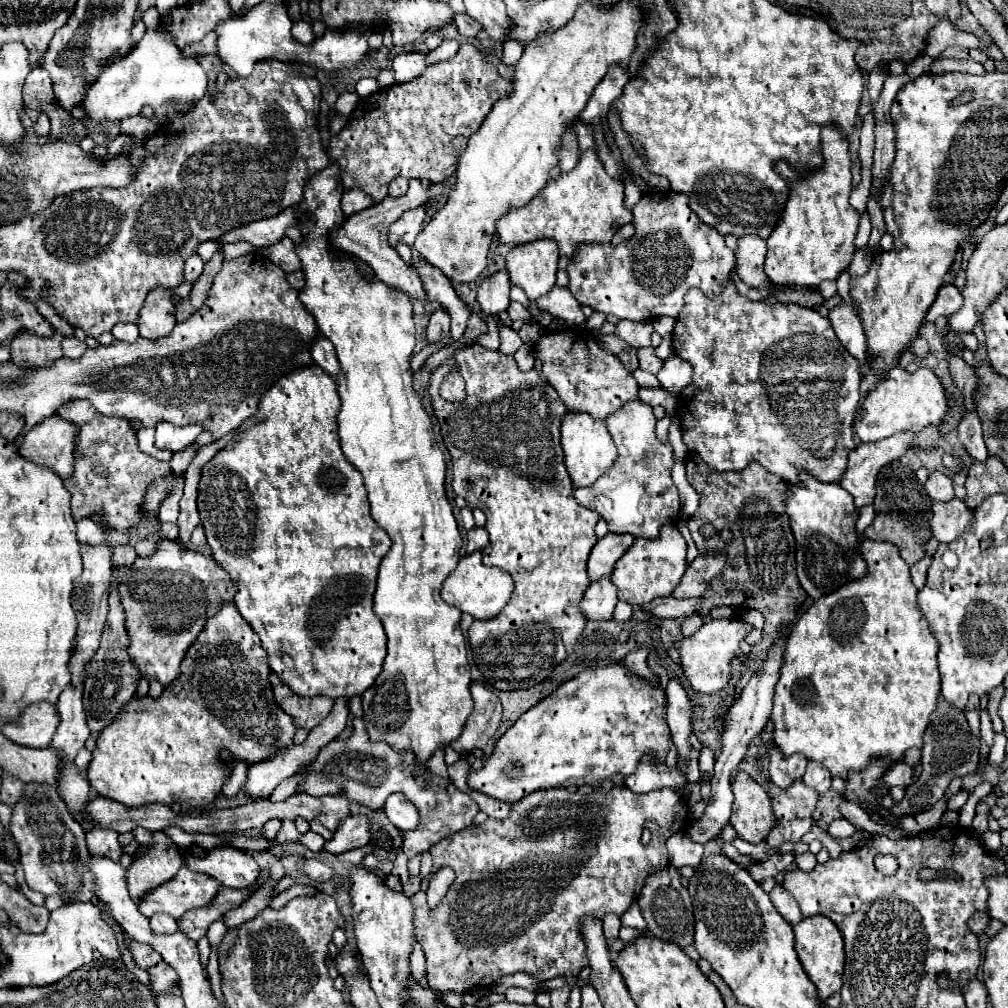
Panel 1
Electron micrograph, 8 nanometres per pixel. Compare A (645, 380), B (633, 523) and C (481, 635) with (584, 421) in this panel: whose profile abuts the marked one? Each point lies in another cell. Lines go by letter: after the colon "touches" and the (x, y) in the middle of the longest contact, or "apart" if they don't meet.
A: apart
B: touches (612, 464)
C: touches (563, 452)

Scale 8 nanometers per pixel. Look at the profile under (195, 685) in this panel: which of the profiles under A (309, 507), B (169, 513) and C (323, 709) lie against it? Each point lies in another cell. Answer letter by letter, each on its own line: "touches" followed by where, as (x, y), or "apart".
A: touches (255, 632)
B: apart
C: touches (278, 704)

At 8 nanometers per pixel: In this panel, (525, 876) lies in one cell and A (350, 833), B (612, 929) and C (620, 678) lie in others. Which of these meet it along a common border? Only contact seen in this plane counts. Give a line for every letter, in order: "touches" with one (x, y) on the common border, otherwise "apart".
A: apart
B: touches (613, 914)
C: touches (538, 791)

